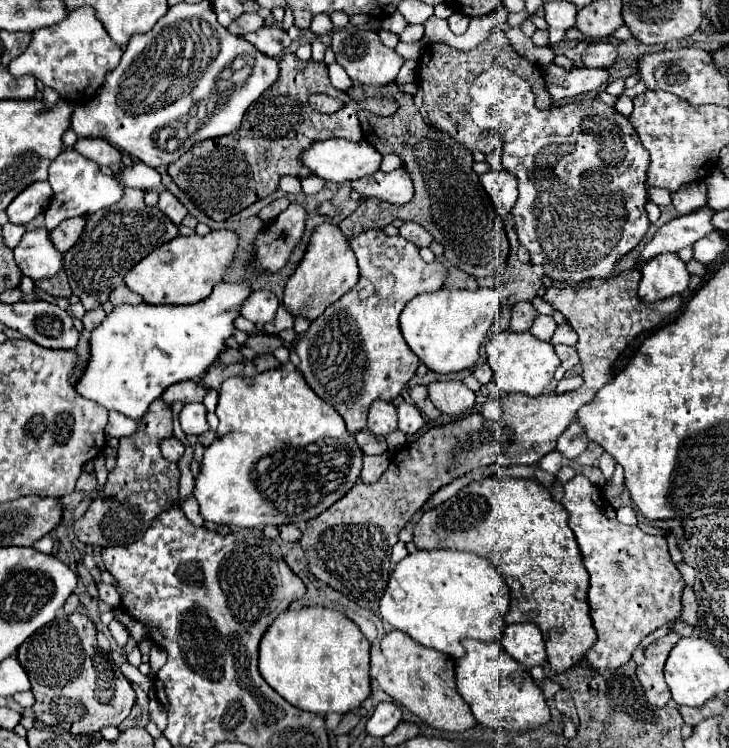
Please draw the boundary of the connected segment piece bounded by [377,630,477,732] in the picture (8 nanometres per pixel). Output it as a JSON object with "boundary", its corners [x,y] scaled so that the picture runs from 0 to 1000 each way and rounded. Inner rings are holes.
{"boundary":[[[539,842],[523,856],[528,890],[517,901],[520,917],[547,941],[572,955],[583,968],[599,976],[635,979],[654,965],[624,920],[624,880],[594,866],[575,864],[556,845]]]}

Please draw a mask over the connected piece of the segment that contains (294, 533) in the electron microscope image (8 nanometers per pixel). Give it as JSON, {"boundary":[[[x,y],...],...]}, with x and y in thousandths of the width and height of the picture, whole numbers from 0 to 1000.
{"boundary":[[[402,701],[385,703],[383,711],[385,711],[385,722],[391,722],[391,725],[407,725],[413,719],[413,709],[407,703],[402,703]]]}

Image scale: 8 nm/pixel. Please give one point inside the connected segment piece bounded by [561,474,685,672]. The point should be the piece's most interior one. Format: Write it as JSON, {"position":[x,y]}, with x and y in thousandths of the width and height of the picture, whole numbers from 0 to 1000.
{"position":[870,787]}

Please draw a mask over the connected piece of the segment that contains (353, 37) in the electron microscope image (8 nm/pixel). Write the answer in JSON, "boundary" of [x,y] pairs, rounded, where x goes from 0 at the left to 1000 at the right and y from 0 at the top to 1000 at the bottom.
{"boundary":[[[476,35],[471,40],[462,40],[457,45],[457,56],[454,56],[454,64],[462,75],[462,83],[476,94],[479,104],[492,110],[492,112],[514,112],[514,115],[525,115],[525,112],[534,112],[534,110],[542,110],[550,88],[553,88],[553,78],[531,64],[517,43],[512,40],[495,40],[495,37],[487,37],[487,35]]]}

